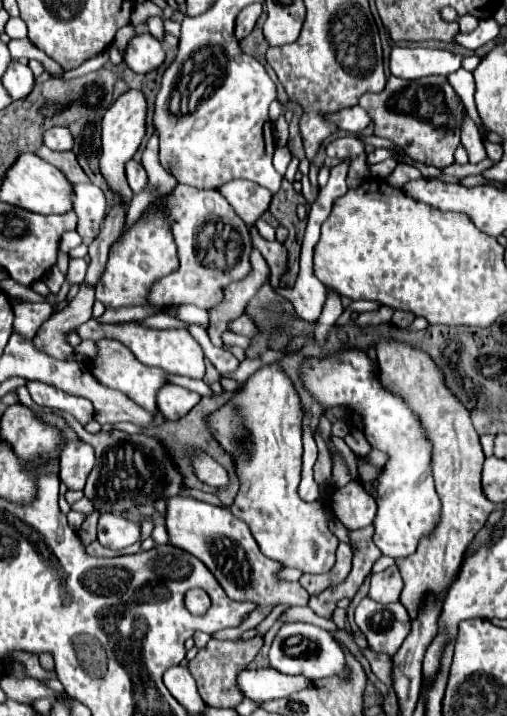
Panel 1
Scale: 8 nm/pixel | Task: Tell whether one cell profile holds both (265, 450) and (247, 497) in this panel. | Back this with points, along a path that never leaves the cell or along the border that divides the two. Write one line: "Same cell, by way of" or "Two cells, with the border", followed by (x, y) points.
Same cell, by way of (249, 495)

